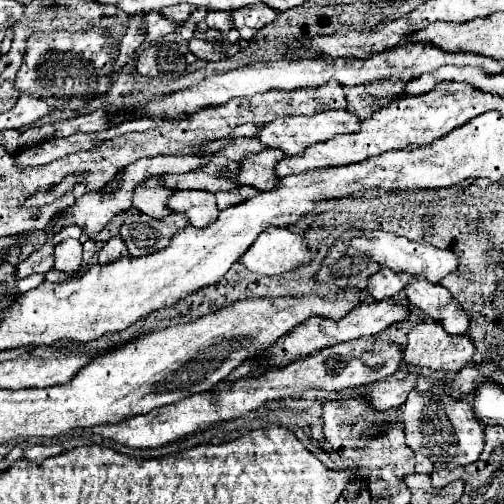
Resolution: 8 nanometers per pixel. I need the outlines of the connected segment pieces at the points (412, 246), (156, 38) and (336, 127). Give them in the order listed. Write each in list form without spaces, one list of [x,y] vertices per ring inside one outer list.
[[[360,230],[360,236],[352,238],[350,246],[368,254],[382,266],[394,268],[396,272],[408,272],[412,276],[420,276],[430,282],[440,282],[440,278],[444,278],[448,272],[454,272],[458,266],[458,258],[450,250],[440,250],[430,244],[418,244],[386,230]]]
[[[148,12],[146,20],[148,20],[148,24],[146,24],[146,42],[150,42],[150,44],[160,42],[166,34],[172,34],[172,32],[178,30],[178,24],[164,18],[160,12]]]
[[[324,110],[324,112],[316,112],[312,116],[278,116],[276,120],[264,124],[258,134],[256,140],[262,142],[264,146],[270,148],[280,148],[284,154],[302,154],[302,148],[322,142],[322,140],[330,140],[338,134],[346,134],[346,132],[358,132],[360,128],[360,120],[350,114],[348,110]]]

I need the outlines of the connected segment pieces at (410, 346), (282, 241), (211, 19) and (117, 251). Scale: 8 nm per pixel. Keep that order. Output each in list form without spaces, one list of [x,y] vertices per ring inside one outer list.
[[[422,320],[408,332],[404,360],[406,360],[406,364],[412,364],[412,366],[424,366],[424,368],[432,368],[432,370],[442,368],[448,372],[460,372],[464,366],[468,366],[472,362],[474,352],[476,352],[476,346],[468,338],[468,334],[450,336],[438,320]]]
[[[266,228],[242,254],[240,262],[258,274],[282,274],[310,262],[312,254],[302,236],[290,228]]]
[[[208,12],[206,16],[206,24],[208,28],[216,28],[216,30],[230,30],[232,24],[230,24],[230,12]]]
[[[114,236],[114,238],[110,238],[110,240],[102,246],[102,250],[98,252],[98,262],[100,262],[100,264],[108,264],[108,262],[114,262],[114,260],[118,260],[118,258],[122,258],[122,256],[128,256],[128,250],[126,250],[122,238]]]

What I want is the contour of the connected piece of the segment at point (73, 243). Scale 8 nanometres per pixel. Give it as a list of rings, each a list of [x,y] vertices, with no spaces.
[[[64,240],[54,246],[54,268],[62,272],[74,272],[82,262],[82,242],[80,240]]]

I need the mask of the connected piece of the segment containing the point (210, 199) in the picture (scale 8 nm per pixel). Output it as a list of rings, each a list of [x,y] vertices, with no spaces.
[[[172,190],[168,208],[174,214],[182,214],[196,228],[204,228],[210,220],[216,220],[218,206],[212,192],[206,190]]]

